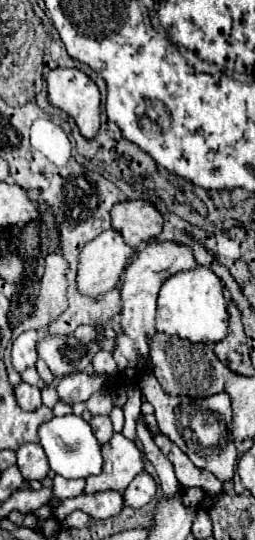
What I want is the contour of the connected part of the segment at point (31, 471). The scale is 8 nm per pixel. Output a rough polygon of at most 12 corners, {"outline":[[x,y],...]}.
{"outline":[[26,443],[16,451],[24,479],[42,481],[50,467],[44,449]]}

